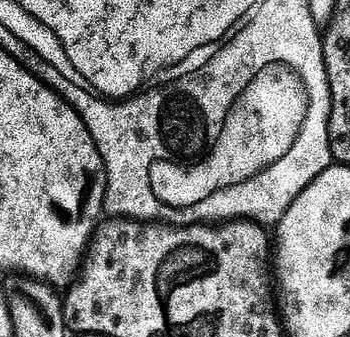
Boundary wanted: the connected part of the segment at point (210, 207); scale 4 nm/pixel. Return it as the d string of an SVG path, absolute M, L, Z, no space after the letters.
M325 86L325 111L317 115L317 119L309 119L309 111L305 111L305 119L301 119L301 127L297 127L297 135L290 149L277 162L265 167L262 174L252 178L245 175L248 181L237 179L239 185L221 183L221 187L213 187L209 195L201 195L201 199L193 199L193 203L181 203L177 208L177 199L165 200L165 195L157 191L157 183L153 184L153 175L149 175L146 185L152 186L155 199L171 209L181 211L192 211L194 220L201 223L218 223L224 221L235 221L238 219L253 219L263 217L284 216L291 204L297 199L299 193L307 188L322 175L326 169L334 164L332 142L331 142L331 118L332 118L332 87Z

